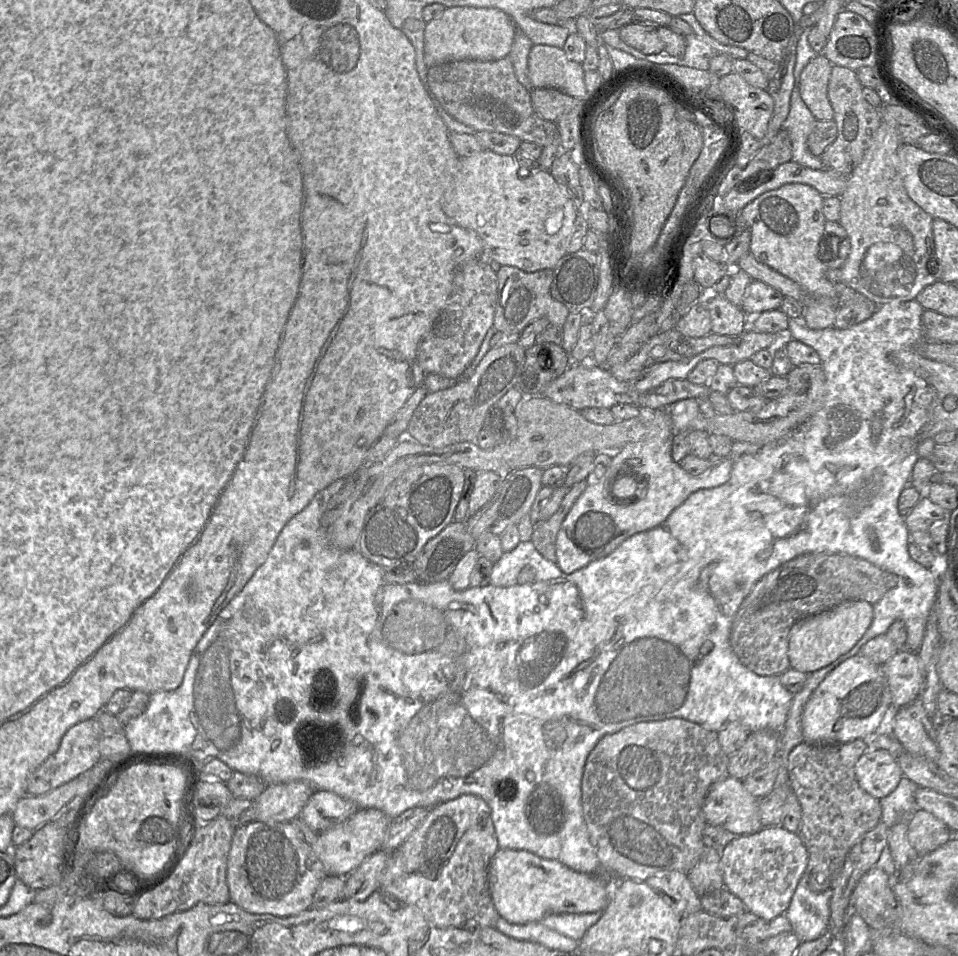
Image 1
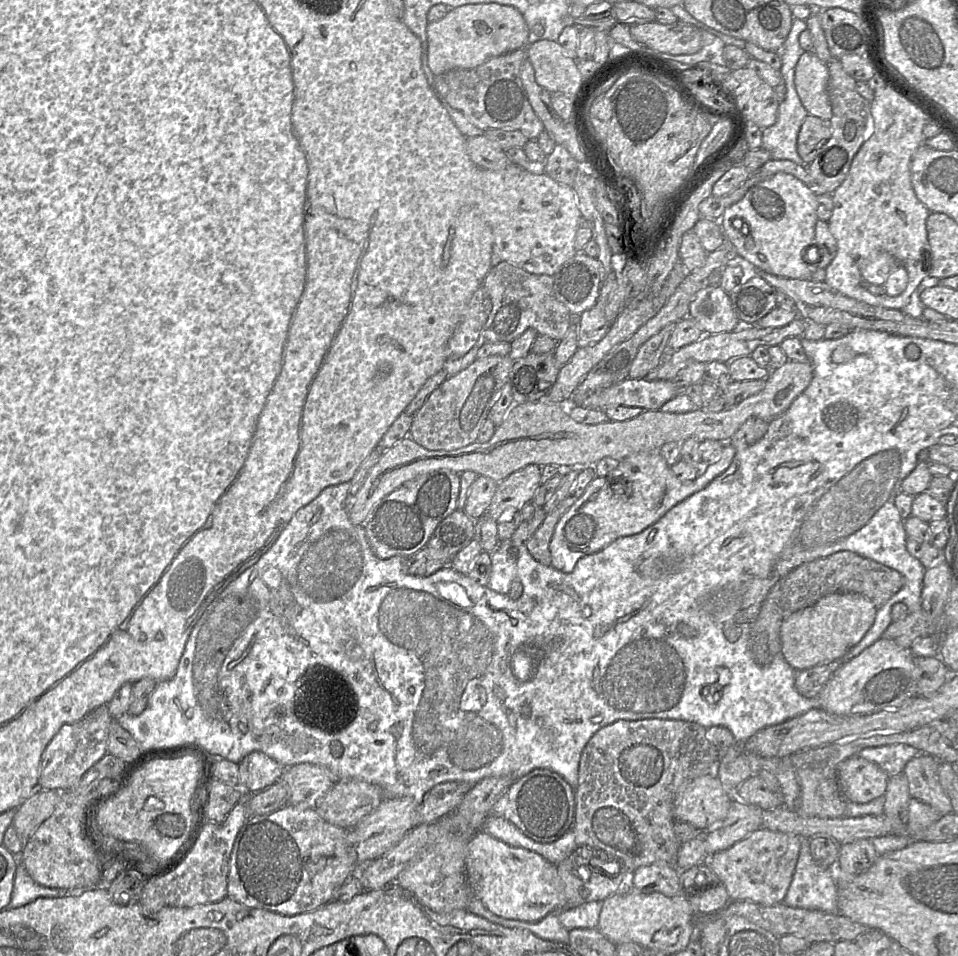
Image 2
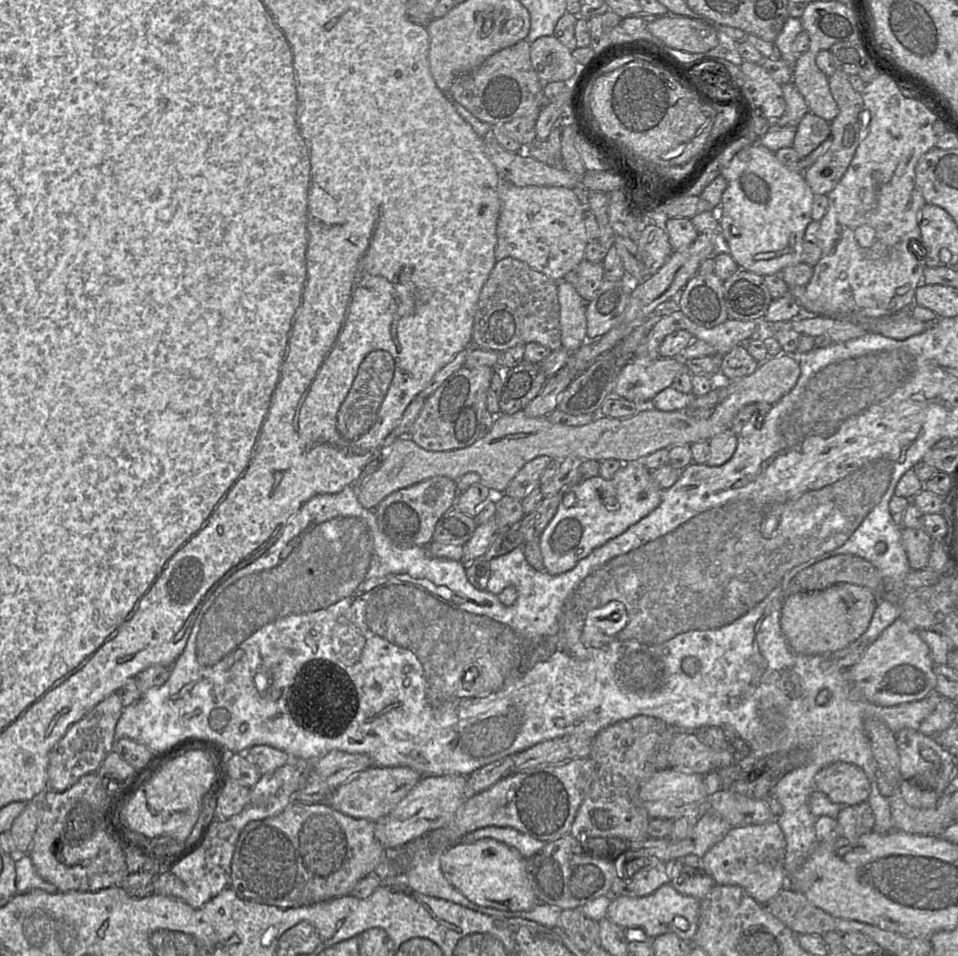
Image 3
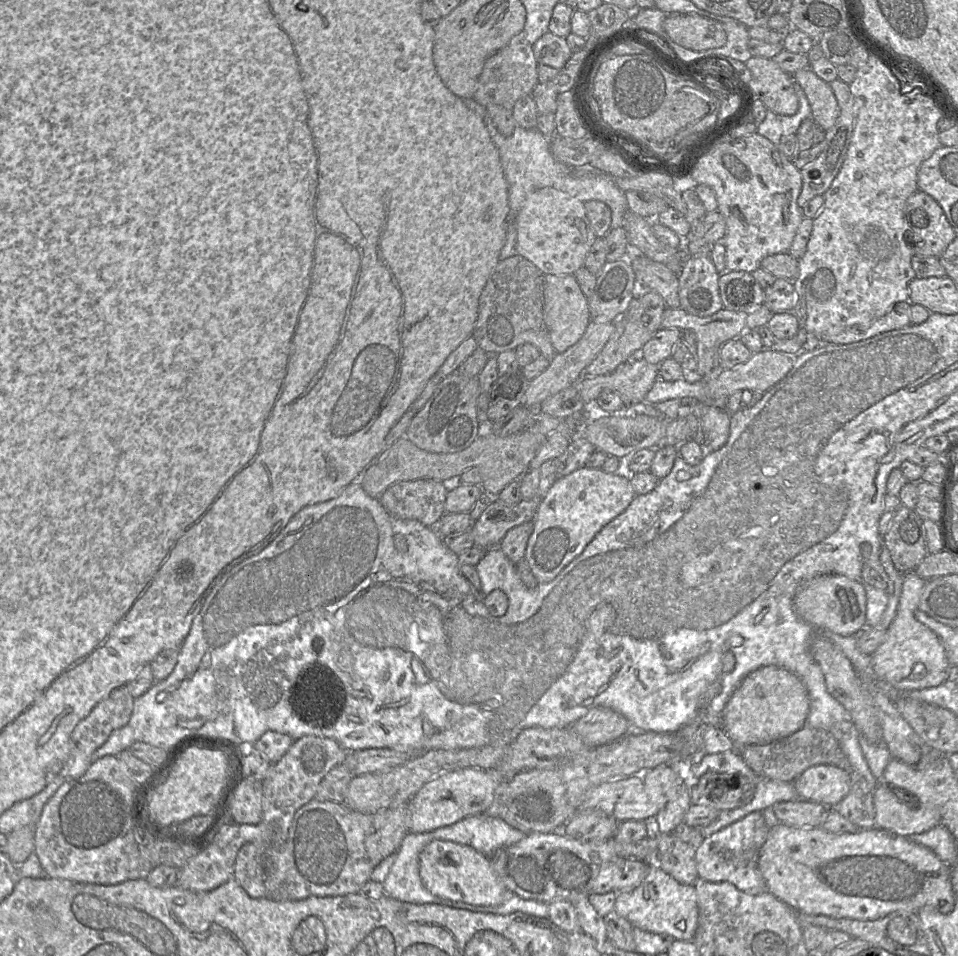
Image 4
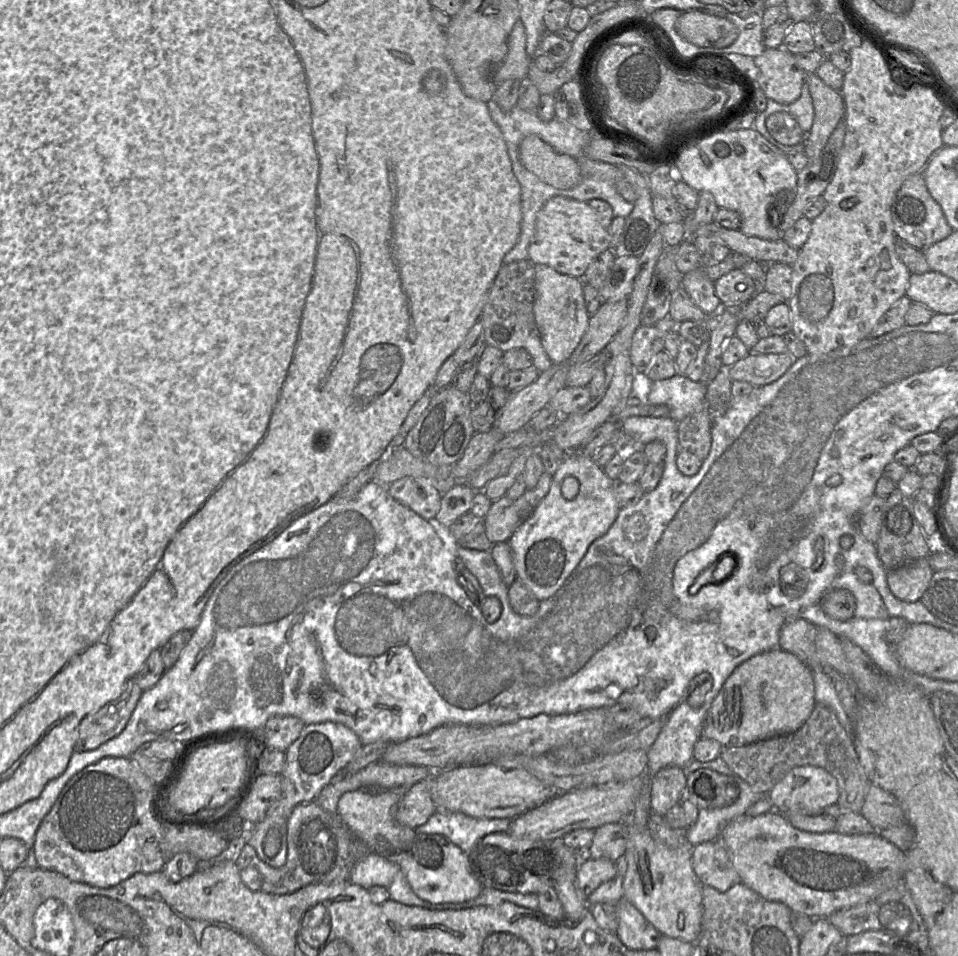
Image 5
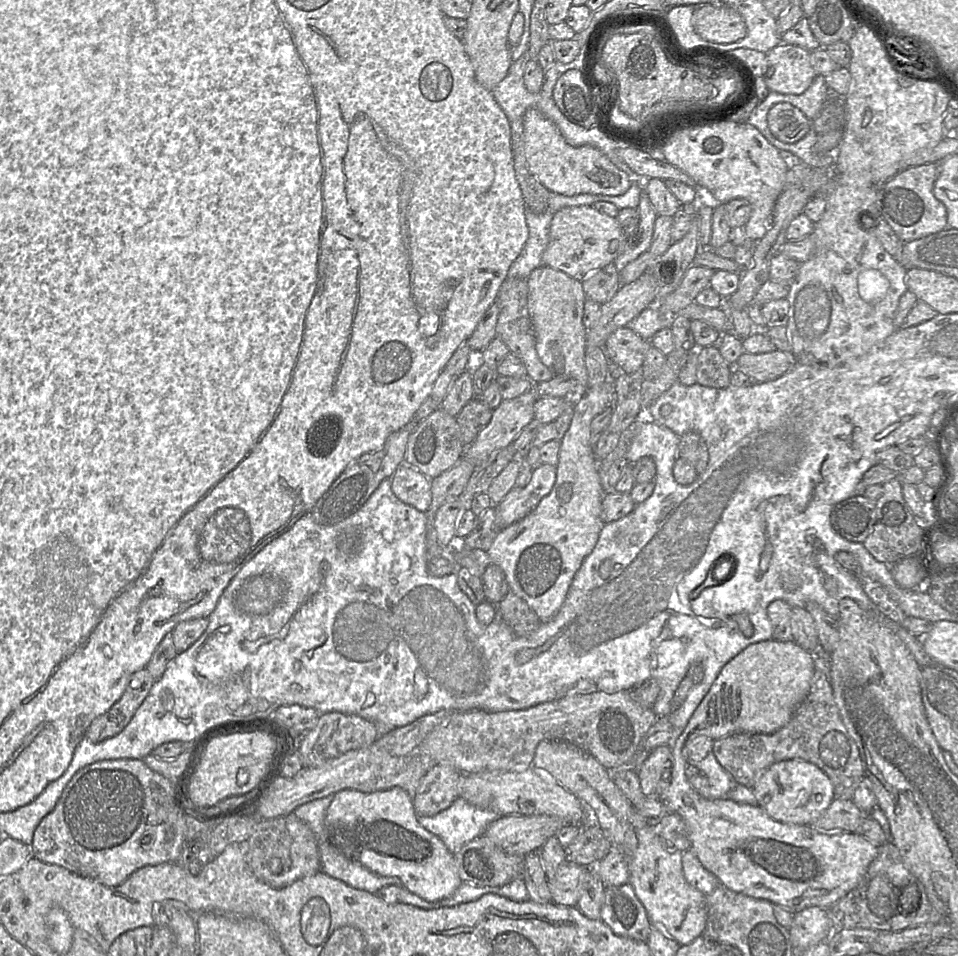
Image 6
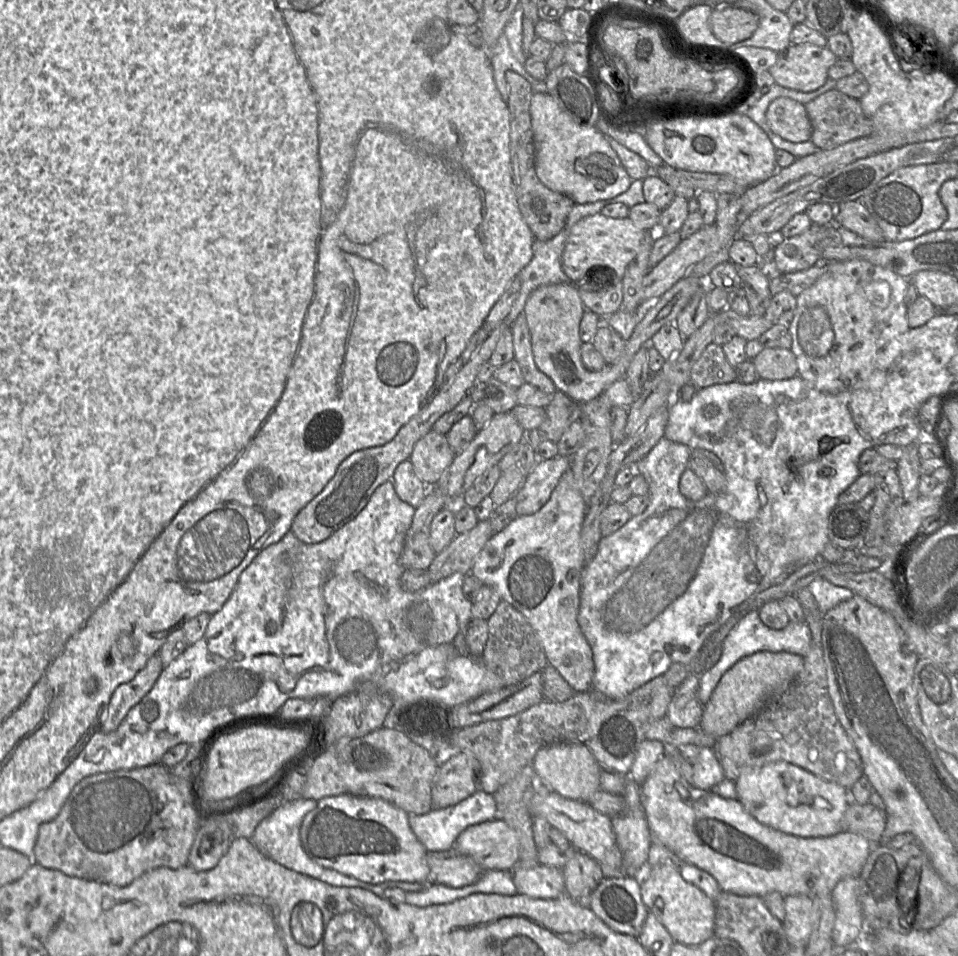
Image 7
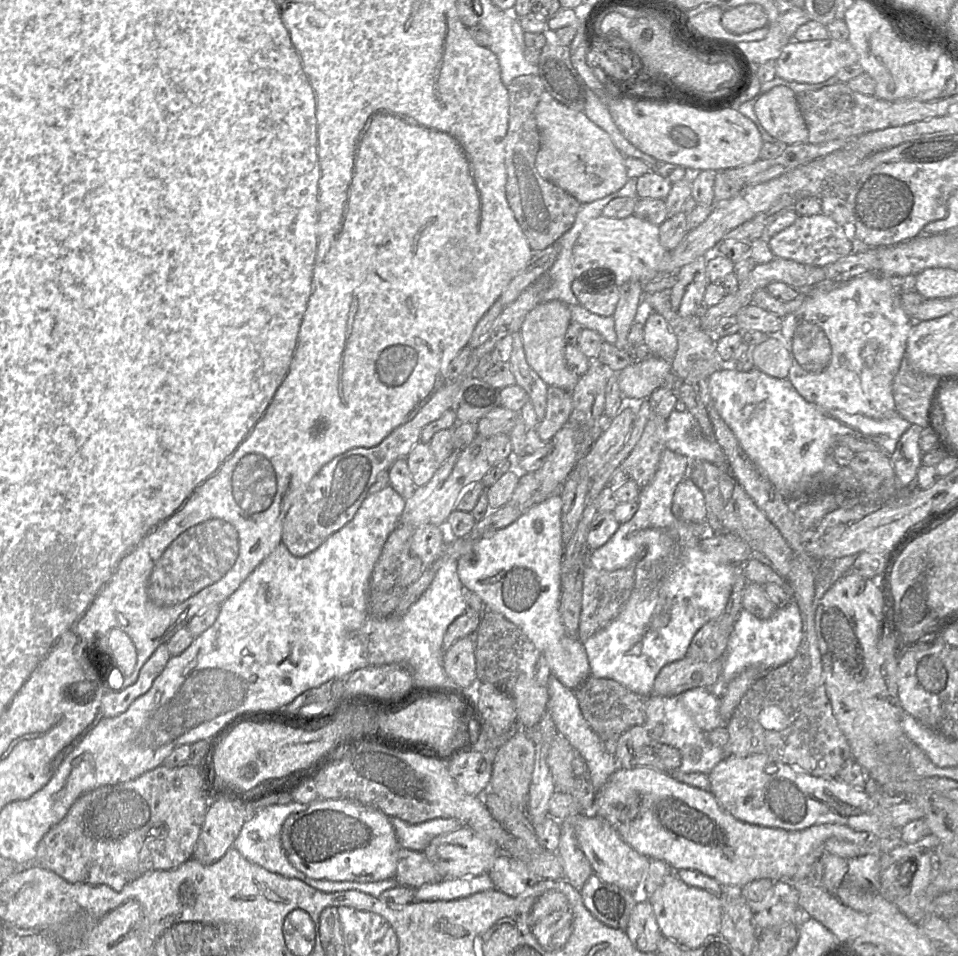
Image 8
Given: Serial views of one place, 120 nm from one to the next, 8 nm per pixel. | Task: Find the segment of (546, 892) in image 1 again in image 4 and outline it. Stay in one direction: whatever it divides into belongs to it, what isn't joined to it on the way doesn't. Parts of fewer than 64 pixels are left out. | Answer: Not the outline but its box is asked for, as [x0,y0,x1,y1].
[419,840,515,906]

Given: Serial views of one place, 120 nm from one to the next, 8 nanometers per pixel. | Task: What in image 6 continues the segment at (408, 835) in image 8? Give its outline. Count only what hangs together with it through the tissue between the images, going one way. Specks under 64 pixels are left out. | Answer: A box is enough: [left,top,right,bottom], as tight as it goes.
[417,797,500,853]

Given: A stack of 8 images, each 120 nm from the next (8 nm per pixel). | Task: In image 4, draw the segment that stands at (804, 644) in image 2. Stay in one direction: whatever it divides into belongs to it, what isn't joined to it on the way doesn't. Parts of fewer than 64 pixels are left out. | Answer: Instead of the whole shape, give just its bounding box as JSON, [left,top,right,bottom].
[793,574,866,636]

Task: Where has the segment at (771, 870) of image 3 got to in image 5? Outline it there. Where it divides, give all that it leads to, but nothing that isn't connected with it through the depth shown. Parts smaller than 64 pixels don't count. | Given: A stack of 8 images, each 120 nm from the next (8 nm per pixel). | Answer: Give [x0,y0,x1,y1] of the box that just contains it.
[691,838,741,892]

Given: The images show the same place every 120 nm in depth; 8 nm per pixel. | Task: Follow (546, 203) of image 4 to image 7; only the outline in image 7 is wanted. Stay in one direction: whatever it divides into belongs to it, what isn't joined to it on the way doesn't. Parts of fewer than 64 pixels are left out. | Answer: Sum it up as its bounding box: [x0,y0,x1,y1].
[562,213,644,286]

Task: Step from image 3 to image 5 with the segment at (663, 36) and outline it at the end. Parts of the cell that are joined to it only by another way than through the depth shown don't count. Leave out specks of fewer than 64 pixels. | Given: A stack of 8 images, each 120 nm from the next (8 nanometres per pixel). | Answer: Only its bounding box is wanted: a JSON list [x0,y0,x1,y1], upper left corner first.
[675,12,739,48]

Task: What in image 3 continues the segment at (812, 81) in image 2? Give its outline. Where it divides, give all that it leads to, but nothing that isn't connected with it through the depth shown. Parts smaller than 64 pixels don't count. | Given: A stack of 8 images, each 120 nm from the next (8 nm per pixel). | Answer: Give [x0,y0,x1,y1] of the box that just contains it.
[792,50,839,122]

